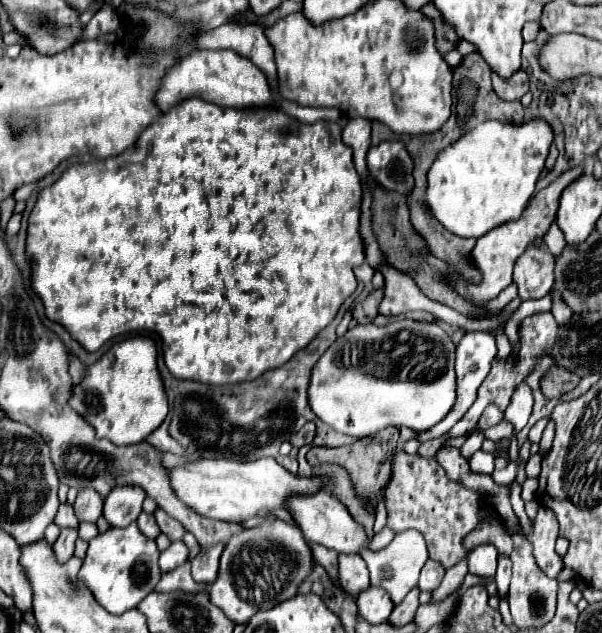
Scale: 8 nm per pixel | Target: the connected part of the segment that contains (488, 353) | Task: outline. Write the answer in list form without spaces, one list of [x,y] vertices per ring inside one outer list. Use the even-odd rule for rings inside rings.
[[[472,331],[472,333],[466,333],[462,337],[462,341],[456,345],[456,393],[458,393],[458,399],[456,399],[456,403],[450,413],[440,423],[417,435],[417,440],[420,443],[444,435],[448,429],[451,429],[463,417],[476,400],[478,387],[482,385],[484,377],[488,375],[488,369],[490,369],[494,357],[496,357],[496,341],[494,341],[494,337],[490,333]]]

